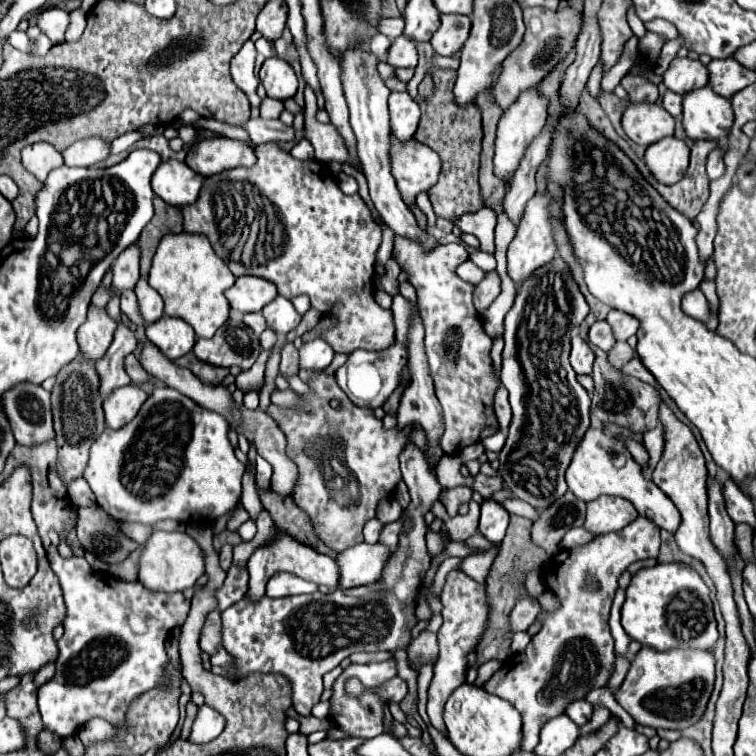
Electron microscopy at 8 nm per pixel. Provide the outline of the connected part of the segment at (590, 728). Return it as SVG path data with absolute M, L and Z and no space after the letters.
M594 705L594 715L592 719L580 727L580 733L582 735L590 735L590 733L596 733L598 729L602 729L602 725L606 725L606 721L610 721L610 711L606 707L600 707L600 705Z

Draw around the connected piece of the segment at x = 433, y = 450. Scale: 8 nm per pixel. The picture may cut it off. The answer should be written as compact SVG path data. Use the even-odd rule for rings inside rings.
M416 321L414 329L412 329L412 343L408 345L408 355L410 355L410 371L412 371L412 385L406 389L404 397L400 399L399 408L397 411L397 425L398 430L402 430L405 426L411 423L421 424L422 429L428 435L428 449L424 453L426 459L430 465L434 465L434 461L438 457L442 457L442 449L438 443L440 433L442 433L442 413L440 413L440 405L438 405L438 399L434 395L434 385L432 385L432 379L428 375L428 363L426 363L426 355L424 355L424 327L422 327L422 321Z

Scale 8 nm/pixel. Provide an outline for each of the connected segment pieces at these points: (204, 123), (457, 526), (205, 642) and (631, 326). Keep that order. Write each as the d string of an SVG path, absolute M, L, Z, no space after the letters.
M200 118L198 124L200 127L206 130L217 132L228 138L238 139L241 141L246 141L247 143L251 143L248 133L246 133L246 131L244 131L244 129L241 127L231 126L207 118Z
M470 501L470 511L466 515L456 515L444 521L450 539L468 539L478 529L478 517L480 517L480 505Z
M214 609L214 611L208 613L206 623L204 623L204 627L202 627L200 649L202 649L204 653L208 653L208 655L214 653L216 645L220 643L220 629L222 629L222 625L220 625L220 611Z
M612 309L612 311L608 313L606 321L610 323L616 341L628 341L628 337L636 335L636 331L638 331L638 321L636 321L632 315L622 313L622 311L614 311L614 309Z

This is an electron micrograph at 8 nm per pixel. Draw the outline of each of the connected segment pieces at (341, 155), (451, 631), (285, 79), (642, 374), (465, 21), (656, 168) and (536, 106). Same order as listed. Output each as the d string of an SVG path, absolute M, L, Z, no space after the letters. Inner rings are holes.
M306 87L306 137L312 143L316 151L318 161L337 161L341 163L353 163L353 160L346 149L346 143L342 135L336 131L334 125L322 125L314 119L316 115L316 95L310 87Z
M450 571L446 577L446 585L442 589L442 617L444 623L438 631L438 645L440 645L440 655L434 663L434 679L428 689L428 717L432 725L446 735L446 723L444 723L444 705L452 691L464 683L464 671L466 671L466 653L474 649L478 643L484 627L486 627L486 591L484 585L478 585L476 581L468 579L462 571Z
M270 57L262 63L260 83L264 85L268 97L274 97L274 99L294 97L298 89L298 79L294 75L294 69L278 57Z
M634 355L634 357L632 357L632 361L628 361L628 363L622 367L622 373L632 375L632 377L636 377L636 379L640 379L640 381L646 381L646 383L650 383L650 385L658 387L658 385L656 385L656 379L654 379L654 377L652 377L652 373L642 365L642 361L640 361L640 357L638 357L638 355Z
M442 15L440 17L440 27L432 35L430 43L434 53L442 57L450 57L458 53L468 39L470 33L470 19L466 15Z
M664 137L646 149L644 161L660 183L672 185L680 181L682 175L686 173L688 157L690 157L690 147L682 139Z
M528 89L520 93L520 97L502 113L498 123L498 137L496 137L496 155L494 155L494 173L502 183L512 181L512 173L518 169L518 163L522 161L522 155L526 155L526 149L534 137L542 131L542 125L546 125L546 99L538 95L536 89Z

